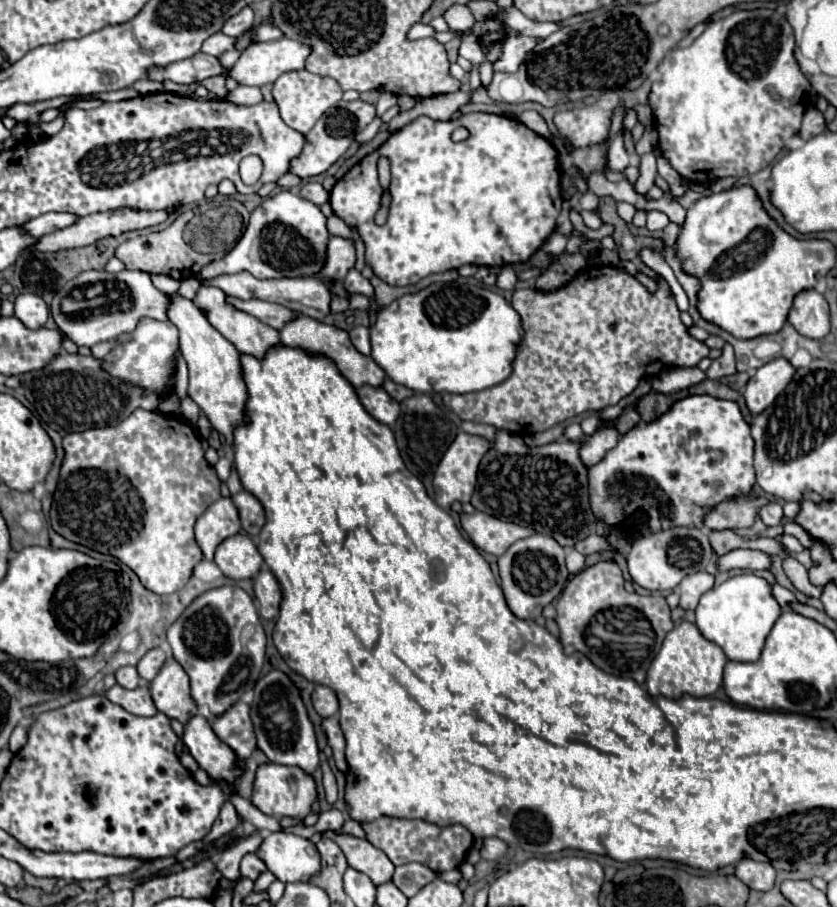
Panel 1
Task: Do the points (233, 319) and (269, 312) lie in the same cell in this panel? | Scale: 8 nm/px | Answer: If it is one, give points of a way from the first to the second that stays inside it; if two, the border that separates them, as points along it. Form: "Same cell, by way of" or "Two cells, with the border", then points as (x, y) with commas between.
Two cells, with the border (227, 296), (226, 301), (231, 306), (237, 307), (239, 310), (244, 311), (244, 313), (253, 315), (262, 323), (278, 331)

